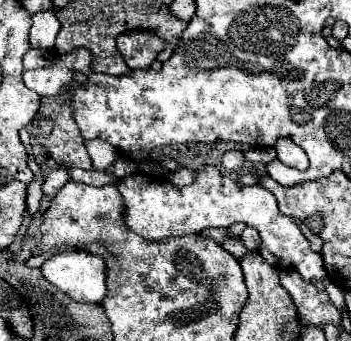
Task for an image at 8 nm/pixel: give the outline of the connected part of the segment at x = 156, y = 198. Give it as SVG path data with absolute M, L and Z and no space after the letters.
M202 168L196 180L184 188L140 188L124 190L124 218L130 230L142 234L148 240L162 240L170 236L182 236L192 232L202 232L212 226L232 226L234 222L244 222L258 230L260 234L260 256L278 270L296 270L306 282L322 282L328 278L322 256L312 252L308 238L300 232L290 216L278 210L272 192L262 186L240 188L232 178L222 176L216 168Z

